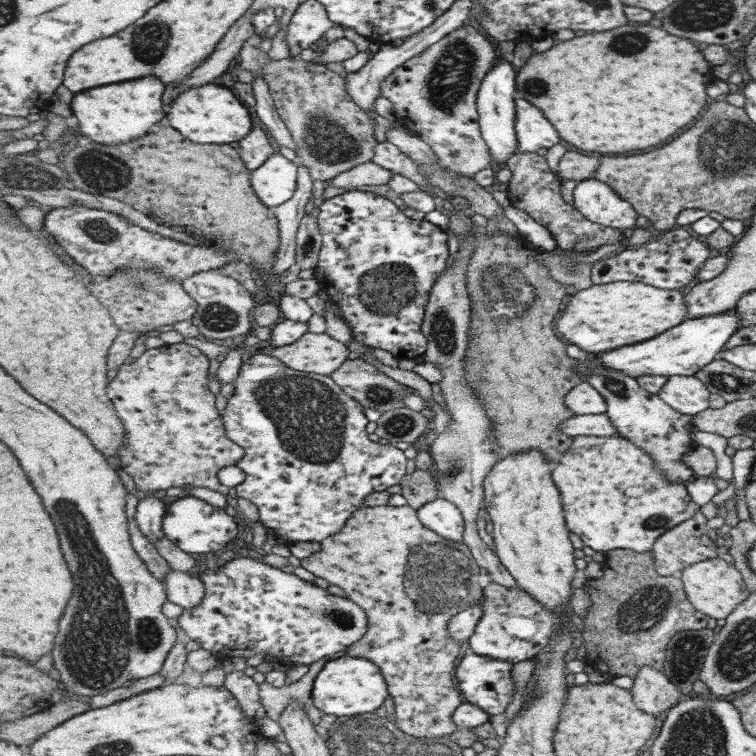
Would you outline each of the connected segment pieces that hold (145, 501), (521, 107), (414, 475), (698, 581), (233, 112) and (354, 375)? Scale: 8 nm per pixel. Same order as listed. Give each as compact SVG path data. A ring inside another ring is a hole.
M147 496L139 500L136 507L135 518L143 534L149 538L149 542L159 542L165 538L163 522L167 514L169 499Z
M516 98L517 123L516 130L519 140L519 151L536 152L540 148L551 148L561 142L557 128L545 118L545 112L533 106L529 100Z
M415 468L414 472L405 474L399 486L408 505L417 510L441 497L433 471Z
M718 557L696 562L682 571L679 576L683 579L685 590L687 590L693 607L709 619L725 619L741 602L745 601L745 598L748 598L749 591L739 571Z
M215 83L191 88L187 94L181 94L169 112L169 120L173 128L185 134L185 138L201 145L229 145L247 138L253 129L253 118L243 102L231 92L231 88Z
M360 357L344 362L330 377L364 408L377 408L381 413L405 407L404 396L416 391L389 378Z

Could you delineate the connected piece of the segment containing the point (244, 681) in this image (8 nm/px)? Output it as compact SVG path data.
M231 672L226 676L225 687L237 697L247 715L257 718L267 717L267 709L260 699L260 684L245 672Z

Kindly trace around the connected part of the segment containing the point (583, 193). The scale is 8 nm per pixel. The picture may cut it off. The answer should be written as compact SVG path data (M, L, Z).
M595 178L577 184L574 201L575 208L591 222L619 230L631 231L640 215L608 183Z

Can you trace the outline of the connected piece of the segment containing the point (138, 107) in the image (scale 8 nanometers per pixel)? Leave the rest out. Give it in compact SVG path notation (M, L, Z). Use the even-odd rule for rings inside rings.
M139 78L137 82L121 82L121 86L99 86L97 90L87 90L71 100L72 114L79 124L80 135L87 135L91 142L106 146L124 145L147 134L161 118L165 118L163 94L167 86L161 78Z

